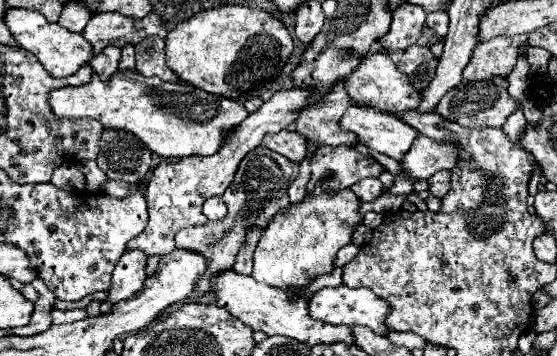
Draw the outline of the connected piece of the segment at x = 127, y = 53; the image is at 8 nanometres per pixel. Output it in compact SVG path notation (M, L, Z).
M125 46L119 62L119 70L133 70L133 68L135 68L135 50L133 46Z

